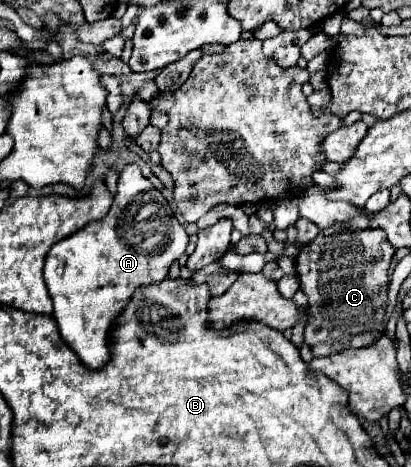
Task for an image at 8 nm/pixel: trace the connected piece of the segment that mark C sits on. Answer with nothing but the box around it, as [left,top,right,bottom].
[297,223,395,355]

